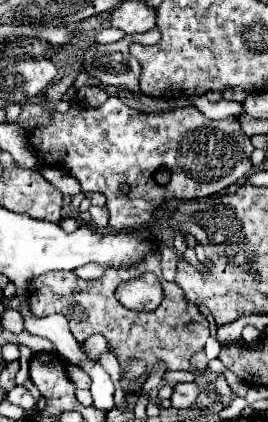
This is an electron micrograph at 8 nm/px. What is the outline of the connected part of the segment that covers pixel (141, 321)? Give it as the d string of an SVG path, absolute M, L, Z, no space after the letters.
M152 255L152 259L144 259L144 263L140 263L140 267L130 267L130 269L106 269L104 275L102 275L100 279L96 279L96 281L84 281L84 279L76 277L74 273L48 273L48 275L40 275L40 277L36 277L36 279L32 281L32 285L30 285L30 309L34 311L36 317L48 317L48 315L52 315L52 313L62 313L62 315L68 319L70 331L72 331L72 335L74 335L78 341L84 341L84 339L86 339L88 335L92 335L92 333L102 333L102 335L108 339L108 347L112 347L112 353L116 355L116 359L118 359L120 363L124 363L124 359L144 359L144 363L148 363L148 367L150 367L148 373L152 373L154 367L156 367L156 363L162 361L168 371L190 371L190 373L194 373L194 375L202 375L202 373L206 373L208 369L196 371L196 367L192 367L192 355L196 355L196 351L200 351L200 349L204 347L204 343L208 341L208 337L210 337L210 323L208 323L208 319L200 313L200 309L198 309L196 305L184 303L186 299L184 299L184 295L180 293L180 287L178 287L176 283L168 283L168 281L162 279L162 285L164 285L164 299L162 299L162 303L160 303L160 309L156 309L156 311L132 311L132 309L126 309L124 305L120 305L120 301L116 301L116 297L114 297L116 287L118 287L120 283L124 283L126 279L134 279L134 275L142 275L142 273L150 271L150 273L154 273L156 277L160 277L160 257L162 257L162 255Z

